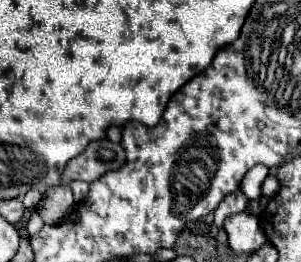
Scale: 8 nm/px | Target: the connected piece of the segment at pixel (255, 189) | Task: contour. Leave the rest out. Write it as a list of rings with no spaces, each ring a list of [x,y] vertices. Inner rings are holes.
[[[257,164],[251,172],[247,172],[247,176],[243,178],[243,184],[241,184],[241,192],[249,198],[249,200],[259,200],[261,198],[261,186],[263,186],[263,180],[267,178],[269,174],[269,168],[263,168],[261,164]]]

